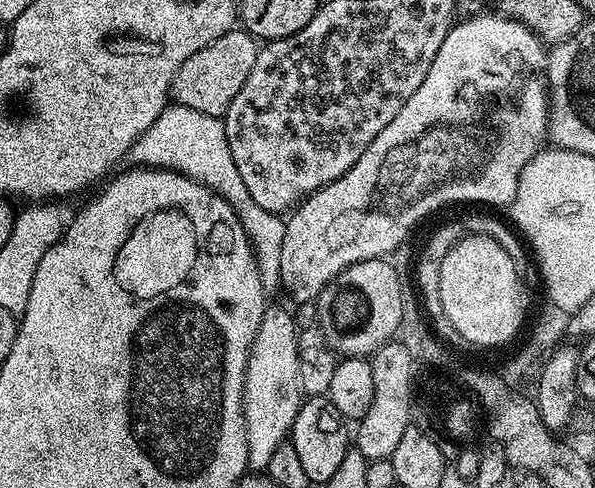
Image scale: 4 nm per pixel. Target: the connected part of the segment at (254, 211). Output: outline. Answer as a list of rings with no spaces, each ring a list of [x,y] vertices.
[[[172,103],[164,108],[153,126],[149,126],[141,134],[141,138],[137,138],[137,142],[131,147],[129,160],[135,166],[169,168],[173,172],[184,172],[189,178],[206,184],[229,201],[239,215],[243,229],[251,238],[251,248],[255,251],[264,293],[274,298],[281,292],[281,246],[285,243],[287,220],[282,215],[261,210],[261,206],[257,206],[257,202],[249,198],[249,190],[237,170],[237,162],[233,162],[225,126],[220,117],[201,114],[201,110],[189,110],[189,106]]]

